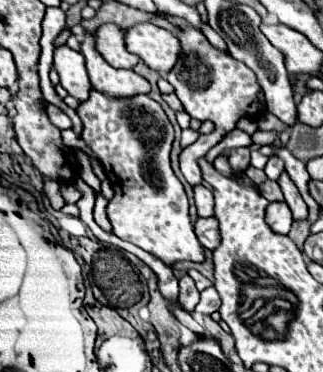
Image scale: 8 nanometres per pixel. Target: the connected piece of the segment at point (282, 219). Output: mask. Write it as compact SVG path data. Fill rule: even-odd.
M273 201L273 203L269 203L265 221L267 221L267 225L269 225L275 233L287 235L289 229L291 229L291 223L293 223L293 215L291 215L289 205L287 205L285 201Z

